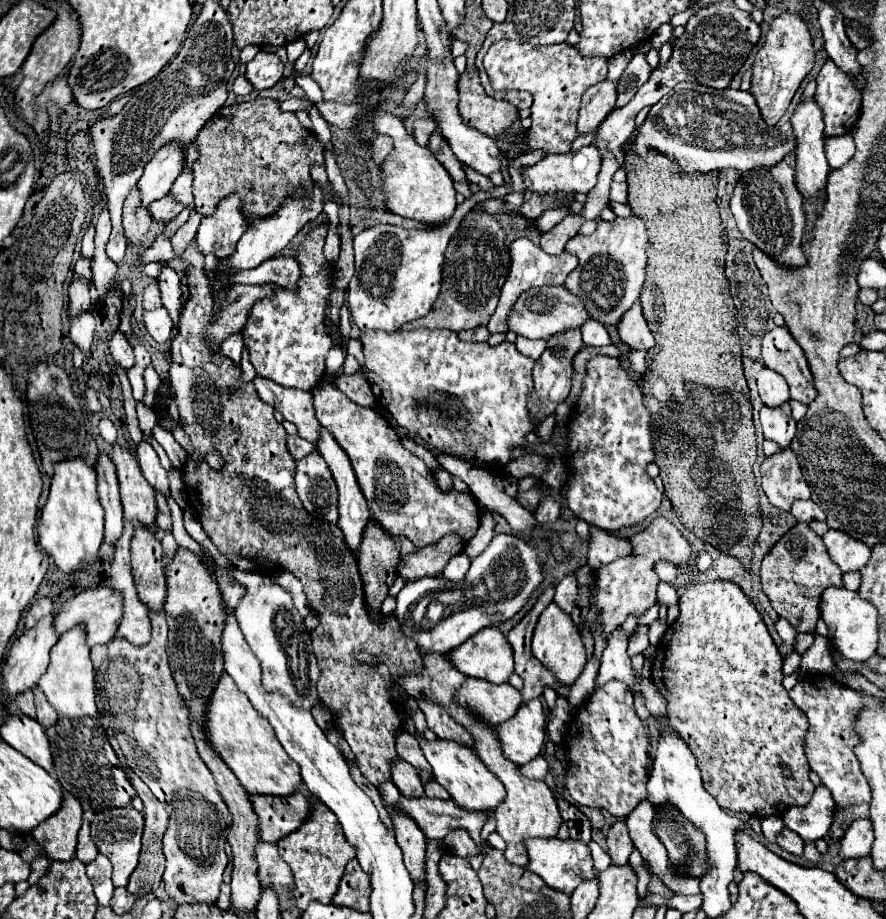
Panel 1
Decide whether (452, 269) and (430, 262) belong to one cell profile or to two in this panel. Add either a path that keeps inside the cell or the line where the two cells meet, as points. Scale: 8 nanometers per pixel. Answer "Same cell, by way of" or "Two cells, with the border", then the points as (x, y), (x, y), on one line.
Two cells, with the border (433, 305), (440, 294), (441, 266), (444, 265), (445, 250), (452, 235), (458, 230)

